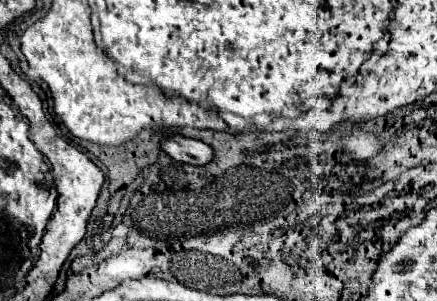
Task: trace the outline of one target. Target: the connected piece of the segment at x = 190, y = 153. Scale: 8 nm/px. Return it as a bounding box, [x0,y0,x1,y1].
[161,136,215,166]

